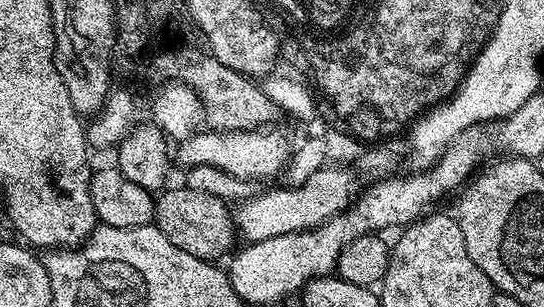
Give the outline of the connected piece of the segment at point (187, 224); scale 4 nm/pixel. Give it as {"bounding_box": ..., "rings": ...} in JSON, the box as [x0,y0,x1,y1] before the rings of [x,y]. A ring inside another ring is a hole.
{"bounding_box":[155,185,238,261],"rings":[[[187,185],[170,187],[155,196],[155,227],[166,233],[178,249],[186,249],[186,253],[194,257],[216,261],[219,255],[227,256],[233,250],[232,242],[238,239],[234,211],[231,206],[228,208],[229,200],[223,195],[190,189]]]}

